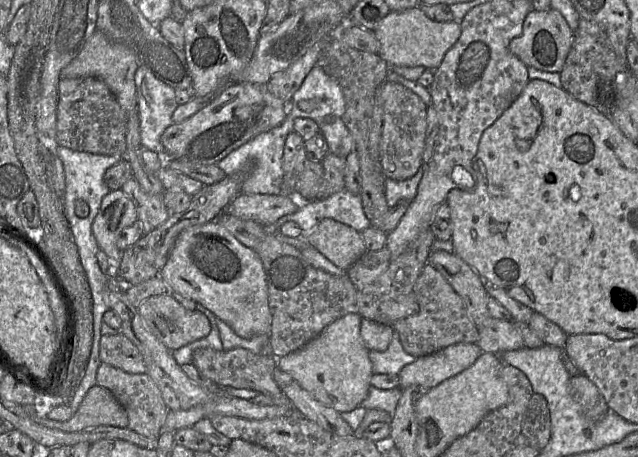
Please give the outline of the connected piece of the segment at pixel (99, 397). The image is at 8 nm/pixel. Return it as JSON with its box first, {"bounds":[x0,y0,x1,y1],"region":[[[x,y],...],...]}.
{"bounds":[23,385,128,432],"region":[[[99,385],[89,389],[78,410],[68,421],[56,421],[47,417],[38,419],[35,416],[34,404],[23,405],[23,408],[36,422],[64,432],[78,432],[97,426],[128,427],[125,409],[107,388]]]}

